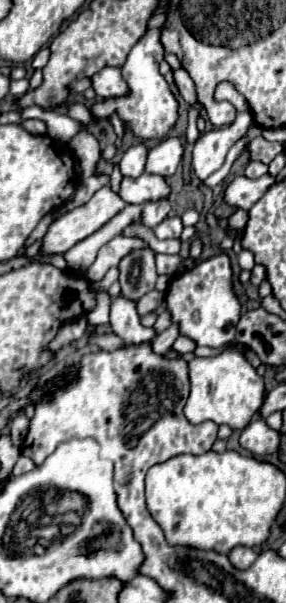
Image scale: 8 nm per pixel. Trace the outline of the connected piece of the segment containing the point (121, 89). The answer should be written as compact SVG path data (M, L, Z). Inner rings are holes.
M105 66L99 70L99 74L91 76L91 88L99 98L111 98L111 96L123 96L127 94L127 84L121 76L119 68Z

